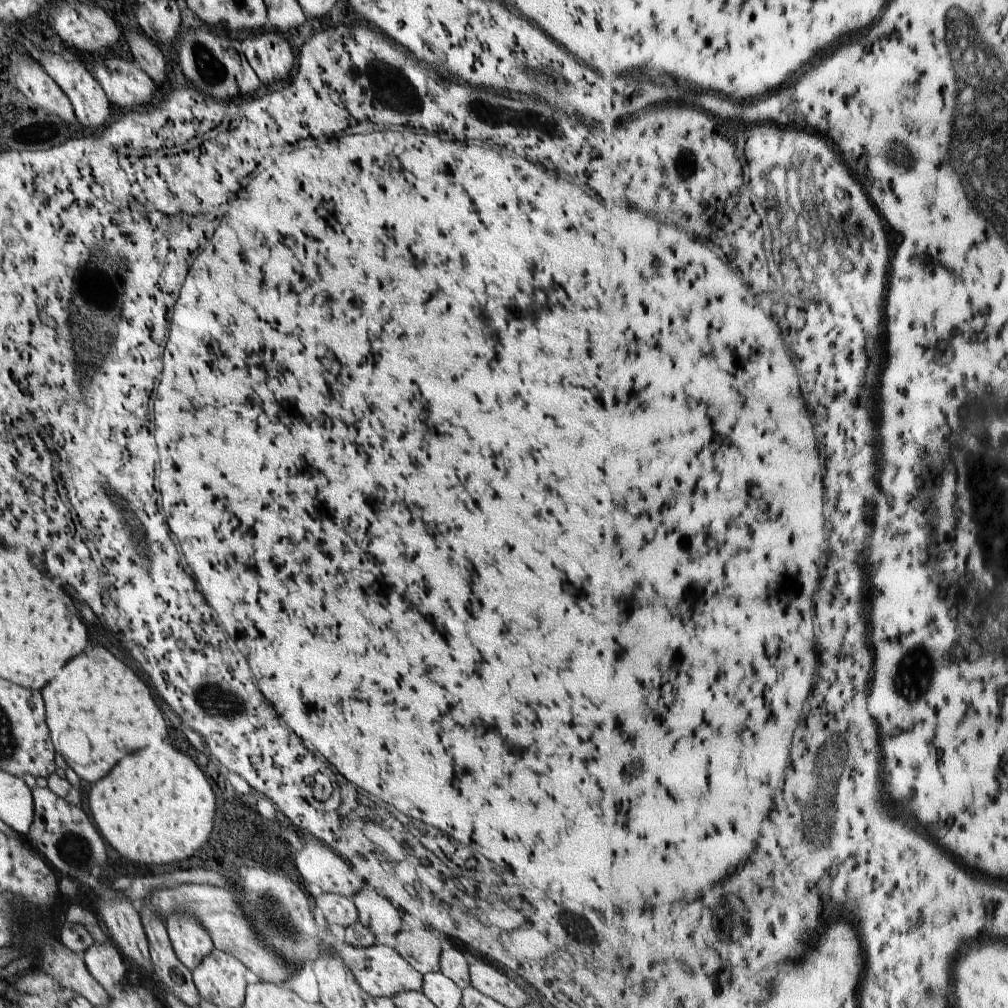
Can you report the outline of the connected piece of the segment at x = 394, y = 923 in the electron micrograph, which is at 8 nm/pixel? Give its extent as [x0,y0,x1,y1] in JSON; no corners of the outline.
[352,888,402,937]

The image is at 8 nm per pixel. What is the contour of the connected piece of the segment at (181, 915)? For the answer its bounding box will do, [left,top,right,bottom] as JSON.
[165,912,215,971]

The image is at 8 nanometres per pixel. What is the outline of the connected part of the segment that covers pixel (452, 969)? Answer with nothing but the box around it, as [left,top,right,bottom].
[440,942,471,989]

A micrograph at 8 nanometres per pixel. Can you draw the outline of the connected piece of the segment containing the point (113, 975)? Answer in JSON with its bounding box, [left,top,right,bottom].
[81,940,126,998]

